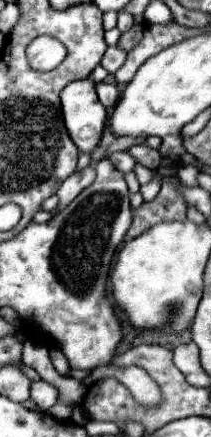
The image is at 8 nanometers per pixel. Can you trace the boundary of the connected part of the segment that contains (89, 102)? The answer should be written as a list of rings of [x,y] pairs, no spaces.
[[[91,78],[75,80],[61,90],[63,120],[71,140],[81,152],[93,152],[107,126],[107,112],[101,106]]]

